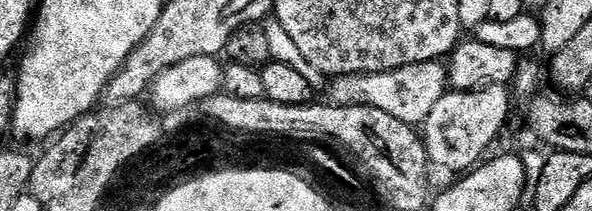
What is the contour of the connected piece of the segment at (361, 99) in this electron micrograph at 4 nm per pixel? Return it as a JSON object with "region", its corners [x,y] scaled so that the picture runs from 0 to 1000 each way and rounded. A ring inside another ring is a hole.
{"region":[[[743,284],[693,303],[686,322],[637,351],[578,351],[563,365],[559,389],[551,460],[559,498],[622,498],[625,512],[645,517],[701,607],[723,564],[726,531],[733,531],[733,493],[740,493],[740,474],[747,474],[747,455],[760,427],[757,322]]]}

